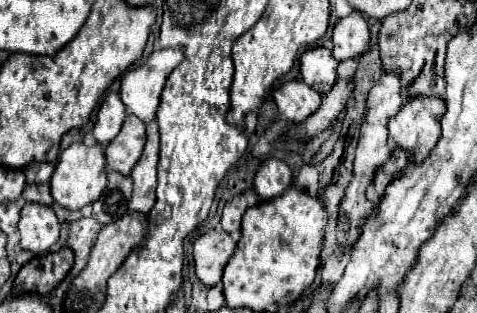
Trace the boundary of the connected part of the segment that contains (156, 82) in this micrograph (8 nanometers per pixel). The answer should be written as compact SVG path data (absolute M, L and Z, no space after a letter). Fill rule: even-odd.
M166 48L150 54L148 62L130 70L122 78L120 98L124 106L138 116L144 124L156 118L156 110L160 104L160 94L166 84L170 72L182 62L180 48Z

